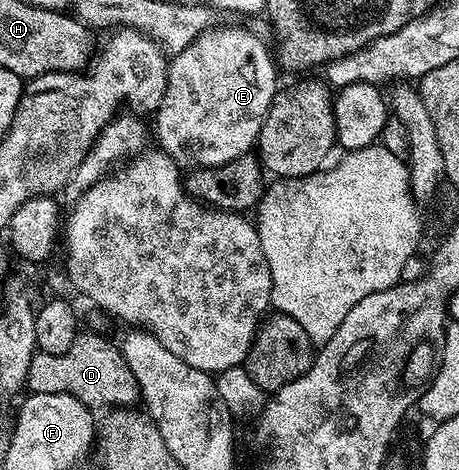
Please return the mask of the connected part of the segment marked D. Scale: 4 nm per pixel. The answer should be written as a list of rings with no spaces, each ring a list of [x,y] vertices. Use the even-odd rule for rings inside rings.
[[[87,331],[79,332],[77,339],[73,339],[73,347],[61,355],[36,352],[33,363],[29,363],[26,388],[31,393],[73,395],[95,411],[131,407],[140,400],[137,379],[133,379],[133,371],[129,371],[129,363],[125,363],[118,344]]]

